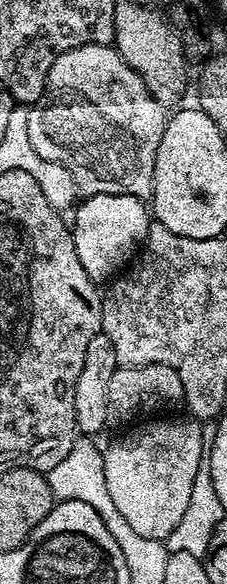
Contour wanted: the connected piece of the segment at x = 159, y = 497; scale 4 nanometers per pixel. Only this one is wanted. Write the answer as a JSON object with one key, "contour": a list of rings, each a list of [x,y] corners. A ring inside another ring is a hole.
{"contour":[[[162,415],[157,419],[146,419],[141,423],[135,424],[133,427],[127,428],[123,437],[118,437],[110,446],[105,446],[102,458],[104,459],[104,479],[108,483],[108,495],[112,495],[112,503],[119,509],[120,515],[124,515],[124,520],[130,524],[139,535],[145,535],[148,539],[156,539],[165,542],[168,535],[172,535],[172,531],[176,531],[176,523],[180,523],[180,519],[184,519],[184,510],[188,507],[188,498],[192,495],[192,483],[196,479],[196,467],[200,467],[200,459],[204,456],[204,445],[202,449],[202,429],[203,426],[195,421],[189,415],[181,415],[182,417],[174,417],[178,415]]]}

